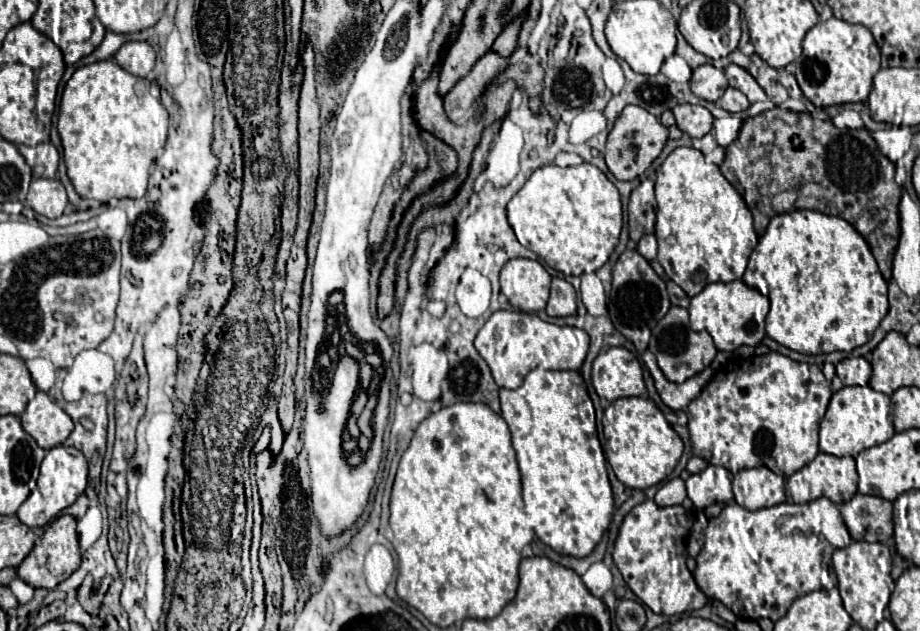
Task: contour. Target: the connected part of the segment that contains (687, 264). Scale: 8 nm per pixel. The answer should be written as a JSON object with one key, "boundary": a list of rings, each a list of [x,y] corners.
{"boundary":[[[675,148],[657,170],[659,264],[689,298],[711,282],[741,280],[751,250],[757,246],[753,216],[741,194],[723,178],[717,164],[705,162],[697,148]]]}

